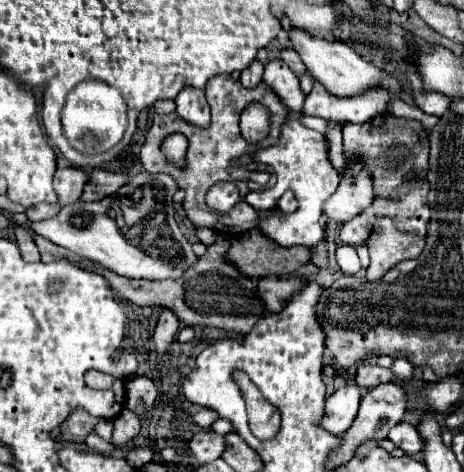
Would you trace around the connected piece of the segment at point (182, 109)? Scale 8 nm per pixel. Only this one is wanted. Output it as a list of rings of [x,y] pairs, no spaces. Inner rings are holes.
[[[184,88],[176,96],[176,112],[190,124],[206,126],[210,124],[210,106],[206,102],[206,96],[198,88]]]

